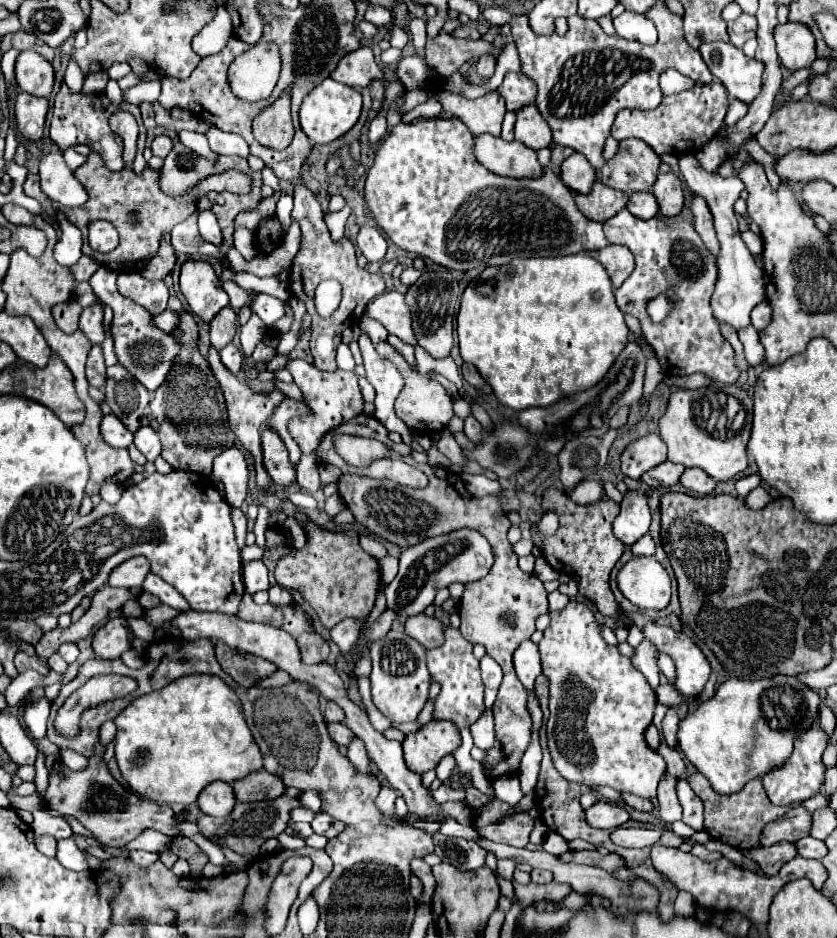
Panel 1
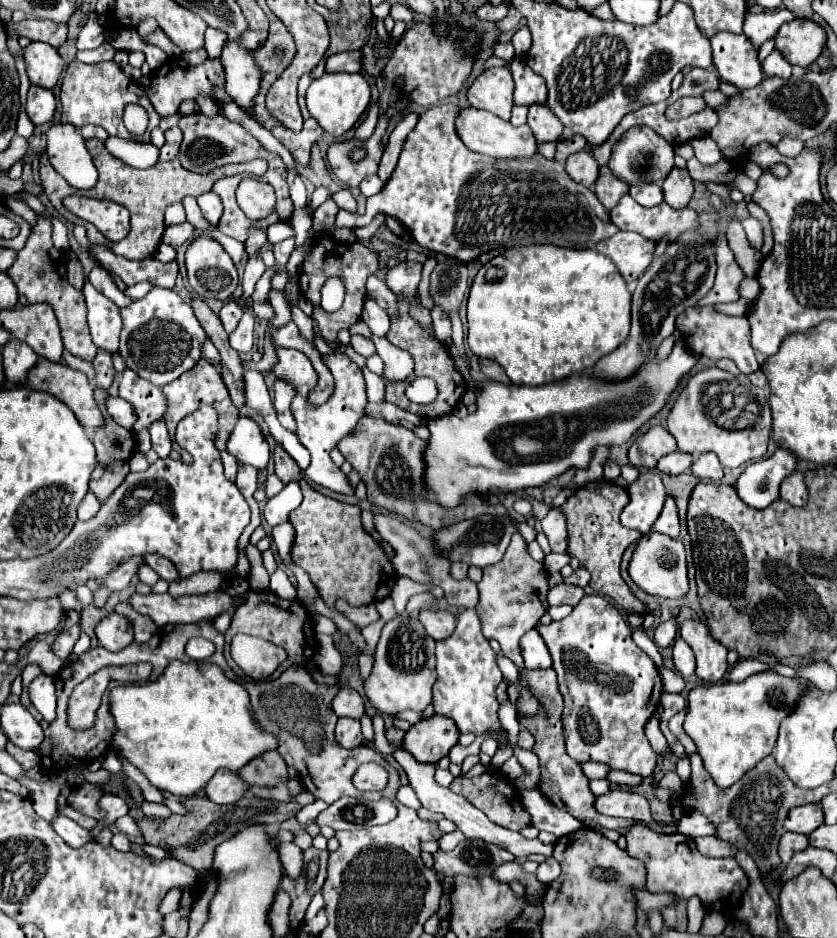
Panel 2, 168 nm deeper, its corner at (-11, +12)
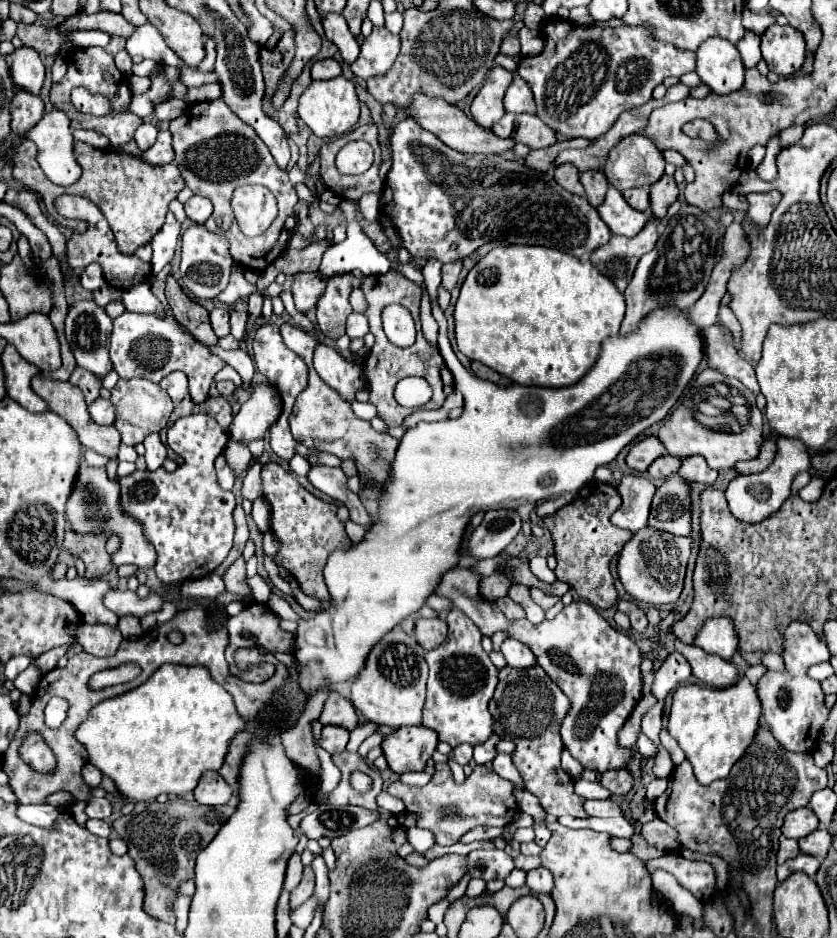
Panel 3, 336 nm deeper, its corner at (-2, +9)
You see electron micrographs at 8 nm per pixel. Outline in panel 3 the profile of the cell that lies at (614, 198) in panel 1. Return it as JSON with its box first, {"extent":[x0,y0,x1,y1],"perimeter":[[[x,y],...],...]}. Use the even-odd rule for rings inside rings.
{"extent":[580,169,608,207],"perimeter":[[[590,169],[590,171],[584,171],[580,175],[580,181],[586,189],[588,203],[592,203],[592,207],[598,207],[604,201],[604,195],[606,195],[606,189],[608,189],[606,175],[598,169]]]}

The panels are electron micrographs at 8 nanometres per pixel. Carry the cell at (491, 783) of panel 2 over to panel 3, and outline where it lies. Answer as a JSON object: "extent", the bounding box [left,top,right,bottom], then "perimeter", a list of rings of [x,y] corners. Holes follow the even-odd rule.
{"extent":[388,763,518,847],"perimeter":[[[436,763],[436,771],[428,785],[408,787],[396,781],[388,787],[388,793],[402,799],[406,805],[406,811],[416,815],[416,825],[432,831],[436,845],[444,845],[444,847],[458,843],[458,839],[466,831],[478,825],[506,827],[518,811],[512,783],[508,783],[506,779],[500,779],[500,775],[486,769],[484,765],[476,765],[464,783],[456,783],[448,763]]]}

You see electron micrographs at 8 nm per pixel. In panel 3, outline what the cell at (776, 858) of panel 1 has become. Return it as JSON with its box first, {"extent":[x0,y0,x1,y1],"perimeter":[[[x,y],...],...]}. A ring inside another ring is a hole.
{"extent":[778,837,800,865],"perimeter":[[[780,837],[780,849],[778,849],[778,865],[782,865],[784,861],[796,857],[800,853],[798,841],[796,839],[788,839],[788,837]]]}

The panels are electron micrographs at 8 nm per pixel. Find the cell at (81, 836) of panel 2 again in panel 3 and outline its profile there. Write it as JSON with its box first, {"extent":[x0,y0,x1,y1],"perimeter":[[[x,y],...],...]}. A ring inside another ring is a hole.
{"extent":[16,803,60,827],"perimeter":[[[18,803],[18,807],[16,807],[16,815],[22,821],[32,823],[36,827],[52,827],[58,813],[60,811],[52,805],[22,805],[22,803]]]}

